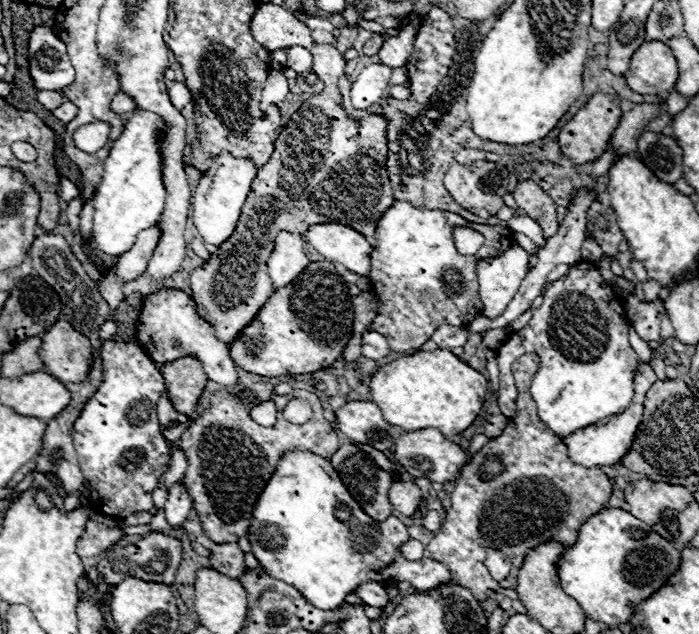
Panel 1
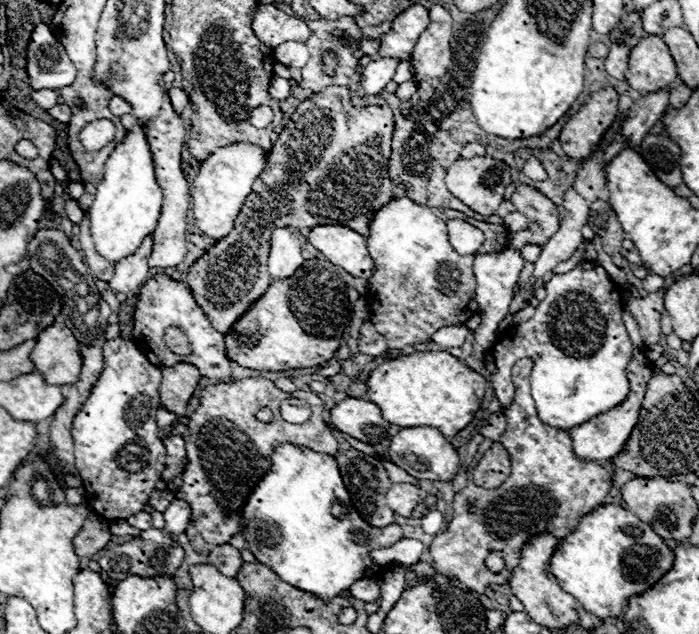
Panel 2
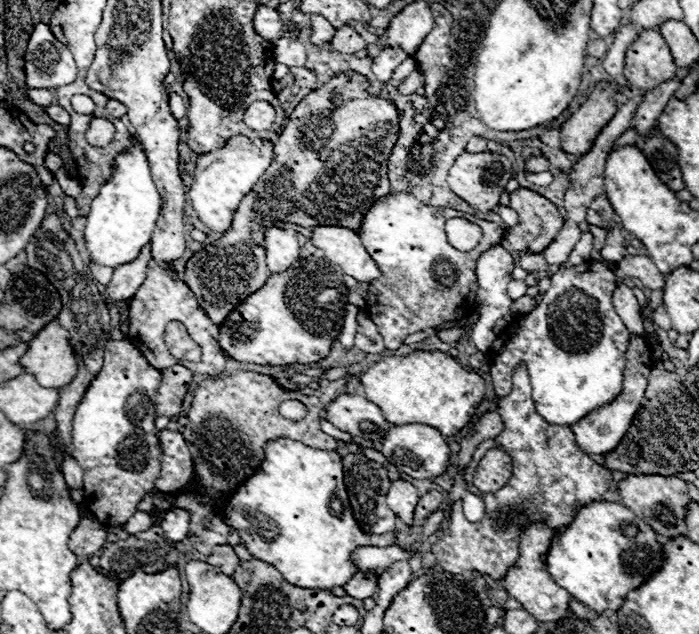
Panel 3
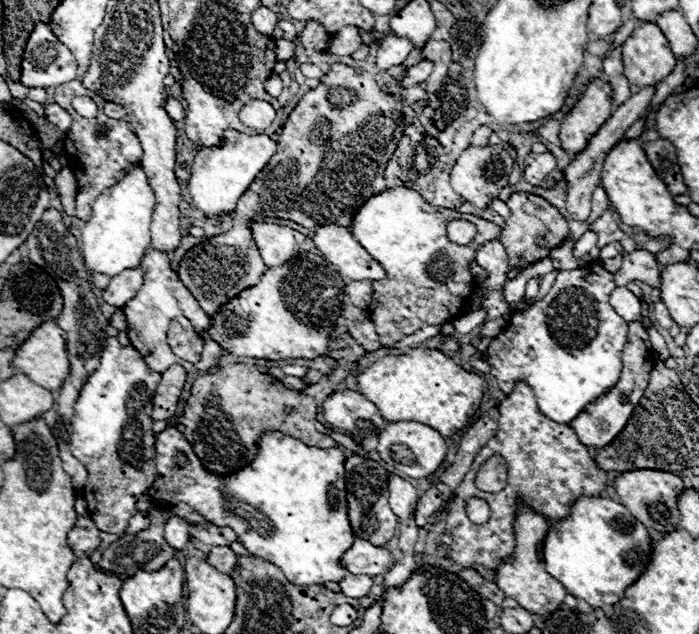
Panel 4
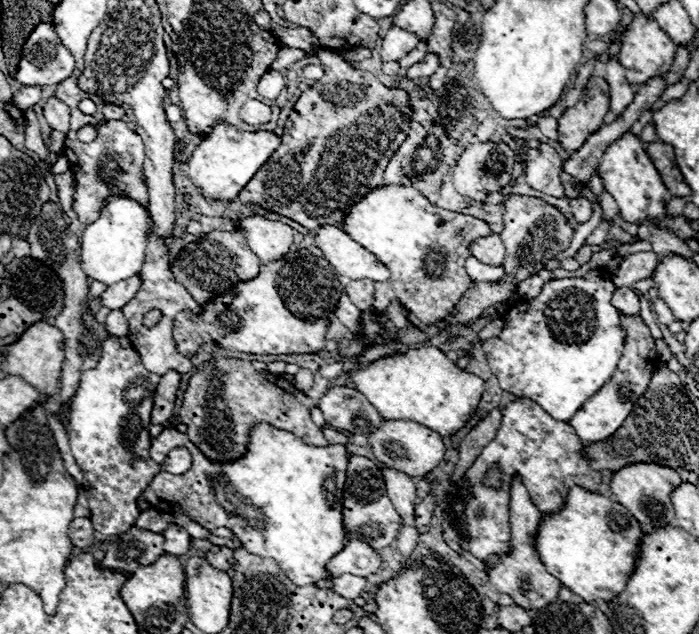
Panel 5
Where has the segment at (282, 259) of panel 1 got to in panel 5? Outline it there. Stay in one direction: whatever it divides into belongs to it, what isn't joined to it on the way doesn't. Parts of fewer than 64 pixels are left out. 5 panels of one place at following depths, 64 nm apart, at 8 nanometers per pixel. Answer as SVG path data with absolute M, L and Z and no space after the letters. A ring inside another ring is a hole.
M250 216L244 220L234 220L246 230L248 246L260 256L262 262L280 260L290 252L294 230L282 222L274 222L262 216Z

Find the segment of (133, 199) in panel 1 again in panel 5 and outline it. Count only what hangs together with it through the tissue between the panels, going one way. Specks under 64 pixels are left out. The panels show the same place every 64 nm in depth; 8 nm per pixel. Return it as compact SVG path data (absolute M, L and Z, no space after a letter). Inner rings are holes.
M110 194L100 210L98 220L88 224L80 236L82 270L92 280L100 280L108 286L140 274L144 264L144 250L148 246L148 226L148 210L140 202L124 194Z

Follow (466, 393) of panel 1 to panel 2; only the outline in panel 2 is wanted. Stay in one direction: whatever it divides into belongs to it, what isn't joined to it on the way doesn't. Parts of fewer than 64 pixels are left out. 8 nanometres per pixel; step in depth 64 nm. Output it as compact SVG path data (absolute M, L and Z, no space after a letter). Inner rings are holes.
M444 350L414 352L388 360L370 372L366 382L368 400L380 406L386 422L400 428L432 426L444 436L456 436L472 422L484 398L486 384L488 382L484 376Z

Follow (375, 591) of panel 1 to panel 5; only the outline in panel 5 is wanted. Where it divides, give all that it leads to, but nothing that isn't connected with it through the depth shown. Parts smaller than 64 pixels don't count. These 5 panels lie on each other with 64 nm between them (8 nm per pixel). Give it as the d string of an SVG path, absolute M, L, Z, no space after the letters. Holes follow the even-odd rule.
M338 576L332 582L334 582L332 590L344 598L350 598L350 600L354 600L362 592L366 592L366 586L368 586L366 578L362 578L362 576Z

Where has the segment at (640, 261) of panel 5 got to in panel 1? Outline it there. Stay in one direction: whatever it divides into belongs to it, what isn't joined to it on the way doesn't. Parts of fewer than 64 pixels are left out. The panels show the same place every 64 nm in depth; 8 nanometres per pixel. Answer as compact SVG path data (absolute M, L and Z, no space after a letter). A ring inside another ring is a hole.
M644 282L642 284L642 292L644 292L644 300L646 302L654 302L660 296L662 286L658 282Z

